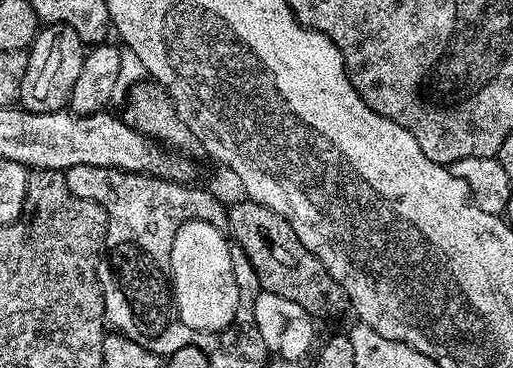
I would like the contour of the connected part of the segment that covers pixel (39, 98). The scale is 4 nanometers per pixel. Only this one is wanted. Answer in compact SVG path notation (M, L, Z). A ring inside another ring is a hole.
M44 25L27 50L28 66L22 79L19 104L32 113L58 113L67 106L78 75L84 73L86 46L69 25Z

